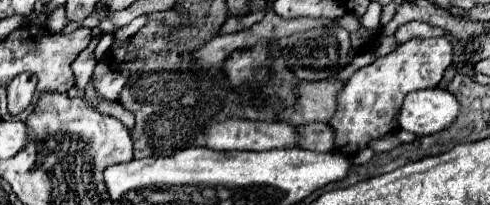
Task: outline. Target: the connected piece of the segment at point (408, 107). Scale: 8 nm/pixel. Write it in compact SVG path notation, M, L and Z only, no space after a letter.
M420 89L404 97L398 111L398 123L414 135L432 135L454 123L458 117L458 99L446 89Z

